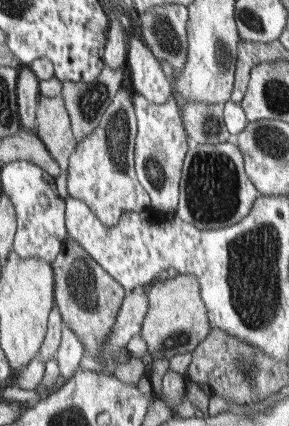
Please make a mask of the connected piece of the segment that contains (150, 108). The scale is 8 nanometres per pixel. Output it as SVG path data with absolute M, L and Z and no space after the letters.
M134 88L131 99L138 125L134 147L136 177L149 194L149 207L162 212L173 212L178 208L179 180L190 142L182 122L180 103L171 95L165 104L153 104Z

